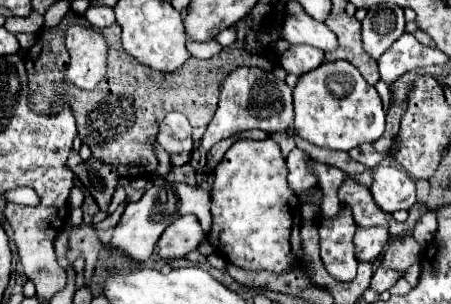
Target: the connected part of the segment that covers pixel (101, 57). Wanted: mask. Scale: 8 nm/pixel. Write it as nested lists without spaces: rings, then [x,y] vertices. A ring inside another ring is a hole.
[[[77,25],[68,28],[65,43],[70,52],[70,66],[64,74],[64,82],[82,90],[94,88],[107,70],[105,38],[91,27]]]

